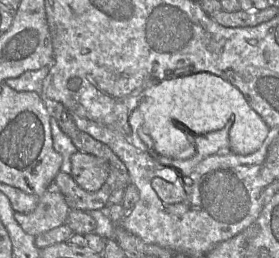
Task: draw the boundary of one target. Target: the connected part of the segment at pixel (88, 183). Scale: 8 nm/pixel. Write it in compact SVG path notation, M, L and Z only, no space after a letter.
M77 151L71 156L70 175L84 190L98 191L108 177L108 164L95 155Z

